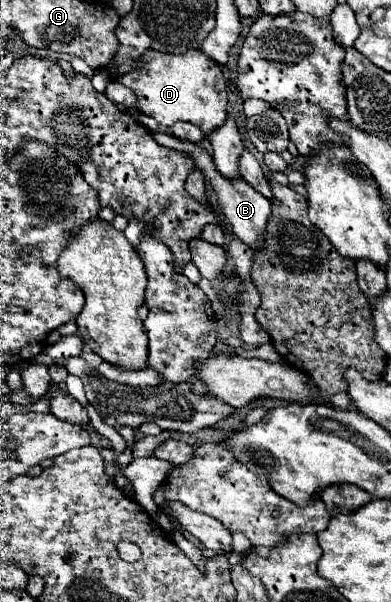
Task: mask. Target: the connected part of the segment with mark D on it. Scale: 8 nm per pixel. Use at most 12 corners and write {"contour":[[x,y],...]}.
{"contour":[[148,49],[118,81],[164,127],[226,119],[222,67]]}

